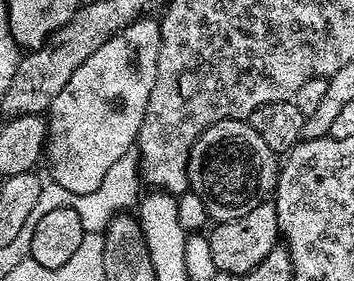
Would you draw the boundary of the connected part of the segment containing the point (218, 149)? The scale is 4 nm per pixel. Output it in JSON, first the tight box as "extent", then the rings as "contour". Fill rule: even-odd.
{"extent":[187,120,278,222],"contour":[[[220,120],[205,128],[203,134],[199,134],[199,138],[191,146],[187,162],[189,187],[195,194],[199,194],[199,198],[203,198],[205,209],[217,222],[243,218],[247,210],[255,210],[255,206],[266,203],[274,195],[278,171],[278,153],[273,152],[245,120]]]}

